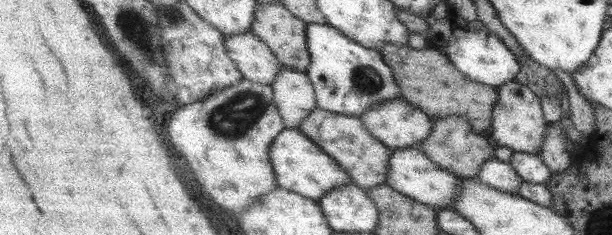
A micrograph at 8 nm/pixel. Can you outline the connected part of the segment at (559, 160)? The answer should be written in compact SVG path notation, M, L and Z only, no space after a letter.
M549 122L538 155L555 174L563 175L571 167L572 156L567 142L564 131L555 122Z

